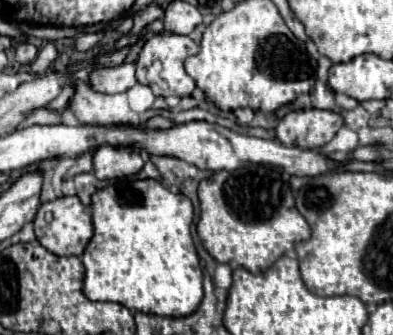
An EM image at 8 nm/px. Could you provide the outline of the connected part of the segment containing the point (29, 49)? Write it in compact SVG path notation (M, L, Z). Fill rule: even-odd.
M18 43L16 45L16 61L18 63L32 63L38 55L38 49L32 43Z

